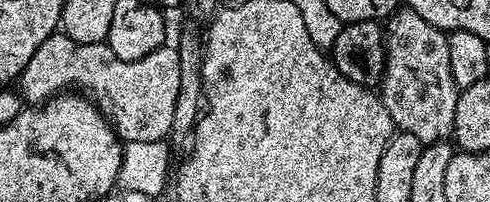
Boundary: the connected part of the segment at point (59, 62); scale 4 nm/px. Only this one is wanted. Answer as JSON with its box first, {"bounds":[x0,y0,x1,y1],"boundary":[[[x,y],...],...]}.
{"bounds":[20,32,180,143],"boundary":[[[55,32],[48,36],[48,40],[44,40],[44,44],[40,44],[40,48],[36,48],[32,60],[28,60],[20,85],[23,99],[30,104],[45,104],[67,88],[89,96],[123,143],[136,140],[166,140],[169,139],[172,116],[176,112],[176,96],[180,93],[180,56],[173,45],[164,44],[156,48],[156,52],[148,52],[148,56],[140,60],[125,62],[120,60],[105,42],[80,44],[69,38],[65,32]]]}

